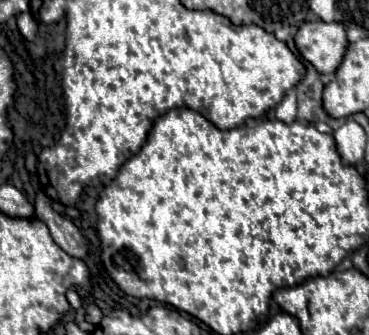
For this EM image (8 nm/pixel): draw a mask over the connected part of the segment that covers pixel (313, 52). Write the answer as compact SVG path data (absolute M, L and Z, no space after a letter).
M312 21L304 23L298 29L294 45L320 75L326 75L338 69L348 41L346 31L340 23Z

